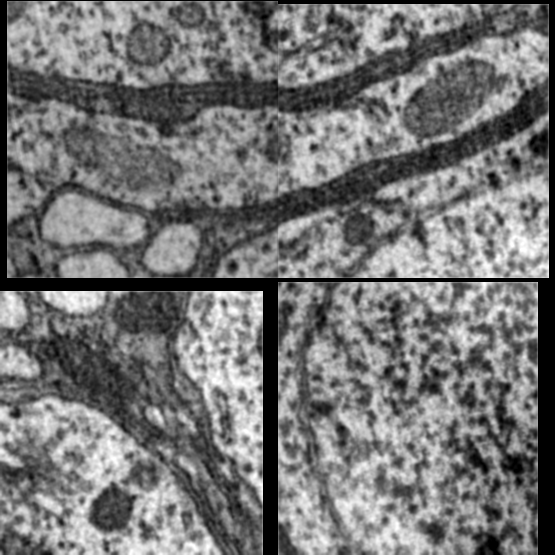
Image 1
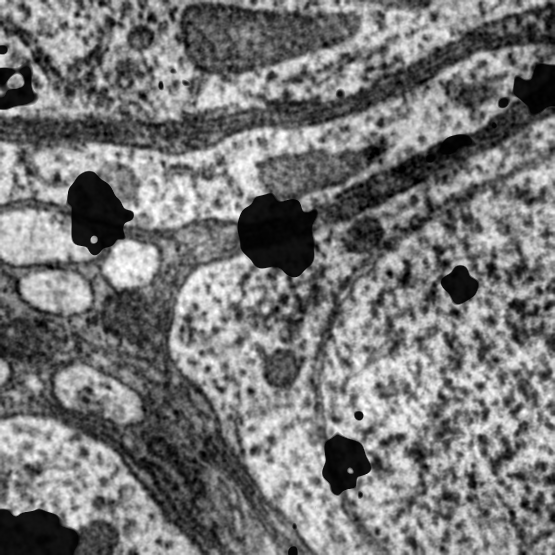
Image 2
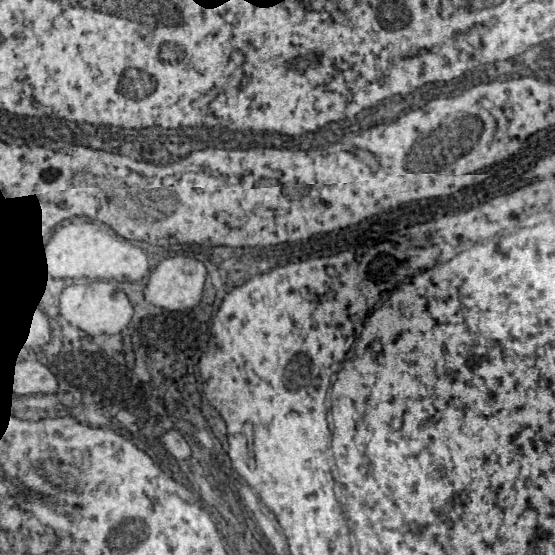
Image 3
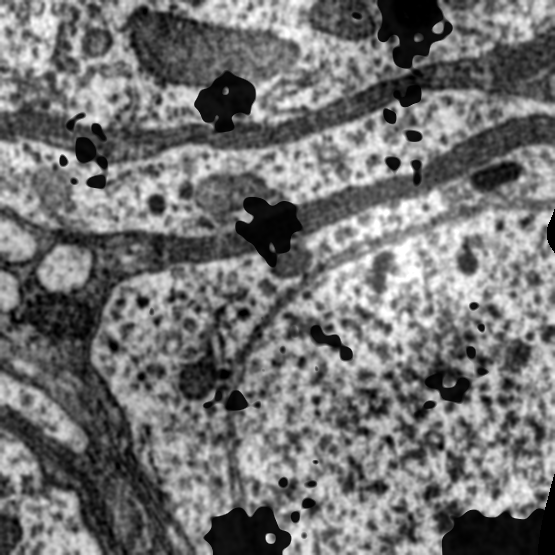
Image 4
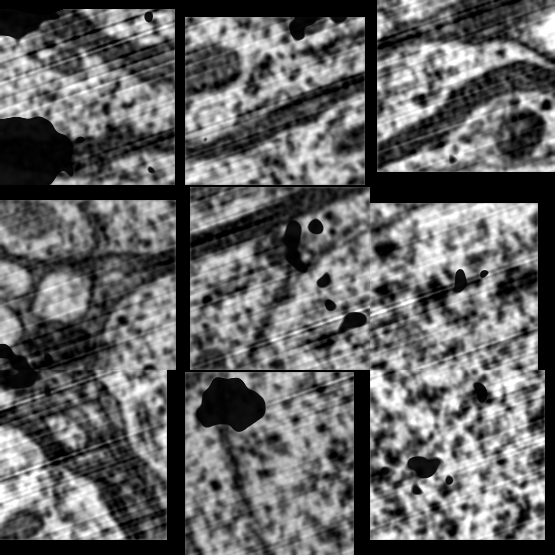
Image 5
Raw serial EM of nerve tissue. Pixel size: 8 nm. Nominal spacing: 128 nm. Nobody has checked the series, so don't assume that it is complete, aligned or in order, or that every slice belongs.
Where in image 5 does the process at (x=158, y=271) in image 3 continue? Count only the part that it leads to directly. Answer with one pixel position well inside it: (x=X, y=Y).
(x=64, y=296)

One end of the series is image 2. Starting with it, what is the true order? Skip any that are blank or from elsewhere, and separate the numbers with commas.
2, 4, 5, 3, 1

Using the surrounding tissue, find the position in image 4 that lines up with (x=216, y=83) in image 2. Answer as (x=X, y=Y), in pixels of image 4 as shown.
(x=160, y=98)

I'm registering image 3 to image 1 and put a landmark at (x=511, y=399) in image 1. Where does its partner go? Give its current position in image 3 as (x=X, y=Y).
(x=540, y=441)

